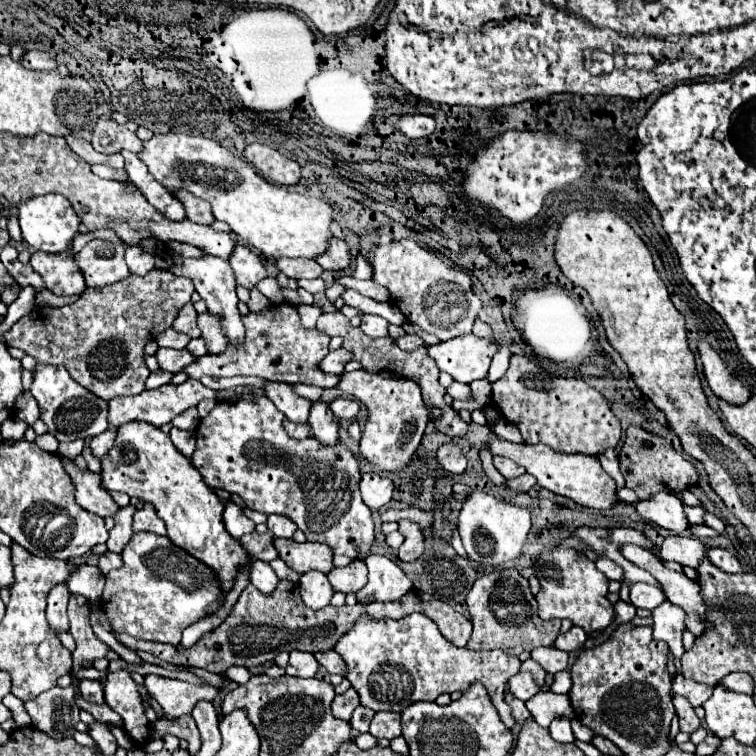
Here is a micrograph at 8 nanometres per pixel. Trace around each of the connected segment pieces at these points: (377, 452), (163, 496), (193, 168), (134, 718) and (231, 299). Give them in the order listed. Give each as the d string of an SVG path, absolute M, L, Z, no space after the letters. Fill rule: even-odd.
M356 370L346 372L338 388L342 390L344 396L352 394L368 410L366 428L360 440L362 458L382 472L404 468L418 450L430 416L418 384L408 378L384 378L380 374Z
M128 422L120 426L118 438L112 450L100 460L102 462L102 488L112 492L126 492L142 502L152 502L158 516L166 522L168 538L182 550L186 550L196 560L204 562L216 572L222 596L208 606L206 616L216 614L224 602L226 594L234 588L234 580L240 568L246 568L254 560L242 548L240 540L232 538L222 522L224 504L212 488L206 486L194 464L176 450L170 436L160 428L148 426L144 422Z
M160 134L142 144L138 158L148 166L158 182L168 190L186 188L194 196L208 200L216 220L230 224L246 244L258 248L266 258L318 258L328 250L328 242L334 238L330 224L334 222L332 206L322 198L302 196L290 192L284 186L266 182L250 168L238 174L234 156L212 140L194 140L184 144L184 134ZM234 172L236 180L228 184L226 174Z
M127 670L110 672L104 684L106 704L118 712L124 720L122 728L136 746L144 746L150 740L150 722L144 714L138 685Z
M204 254L202 258L184 258L178 264L174 264L170 272L174 272L176 276L190 278L196 286L196 292L202 296L202 300L206 300L208 310L222 316L224 332L228 334L228 344L240 342L240 338L244 338L244 326L242 326L242 318L238 312L238 298L236 298L236 276L232 274L232 268L226 260L212 258L208 254Z

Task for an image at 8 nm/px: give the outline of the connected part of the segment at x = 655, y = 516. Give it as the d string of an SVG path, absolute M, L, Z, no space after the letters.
M654 494L650 500L638 502L636 510L644 520L666 528L672 534L682 534L690 528L690 522L684 514L684 504L674 494Z

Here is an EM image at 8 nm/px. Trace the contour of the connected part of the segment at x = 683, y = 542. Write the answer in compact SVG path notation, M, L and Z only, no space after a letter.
M666 536L660 546L660 558L696 568L700 558L704 558L704 544L688 536Z

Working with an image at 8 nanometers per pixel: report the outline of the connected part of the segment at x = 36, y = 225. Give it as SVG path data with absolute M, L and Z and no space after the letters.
M44 194L22 200L18 206L18 220L24 242L34 250L44 250L52 254L66 250L72 244L74 236L78 234L78 226L80 226L80 218L76 218L72 204L62 194Z

